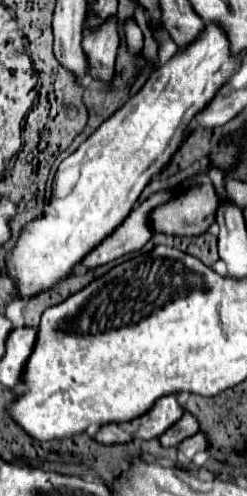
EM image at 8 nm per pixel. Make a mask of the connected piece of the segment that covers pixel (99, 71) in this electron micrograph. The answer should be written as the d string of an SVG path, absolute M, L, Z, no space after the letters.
M110 18L96 32L84 30L82 48L90 60L90 68L88 68L90 78L94 78L94 76L100 76L102 80L112 78L118 46L120 46L120 36L116 30L116 18Z

